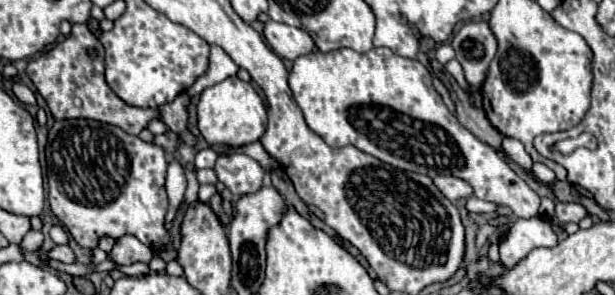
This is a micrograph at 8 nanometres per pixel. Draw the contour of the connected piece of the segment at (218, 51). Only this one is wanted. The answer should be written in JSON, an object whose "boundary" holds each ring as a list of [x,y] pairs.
{"boundary":[[[210,46],[210,68],[204,76],[200,76],[194,86],[186,92],[188,98],[196,98],[204,88],[212,86],[212,84],[218,84],[230,76],[236,76],[240,68],[234,64],[234,60],[230,60],[230,56],[226,56],[226,52],[218,46]]]}

